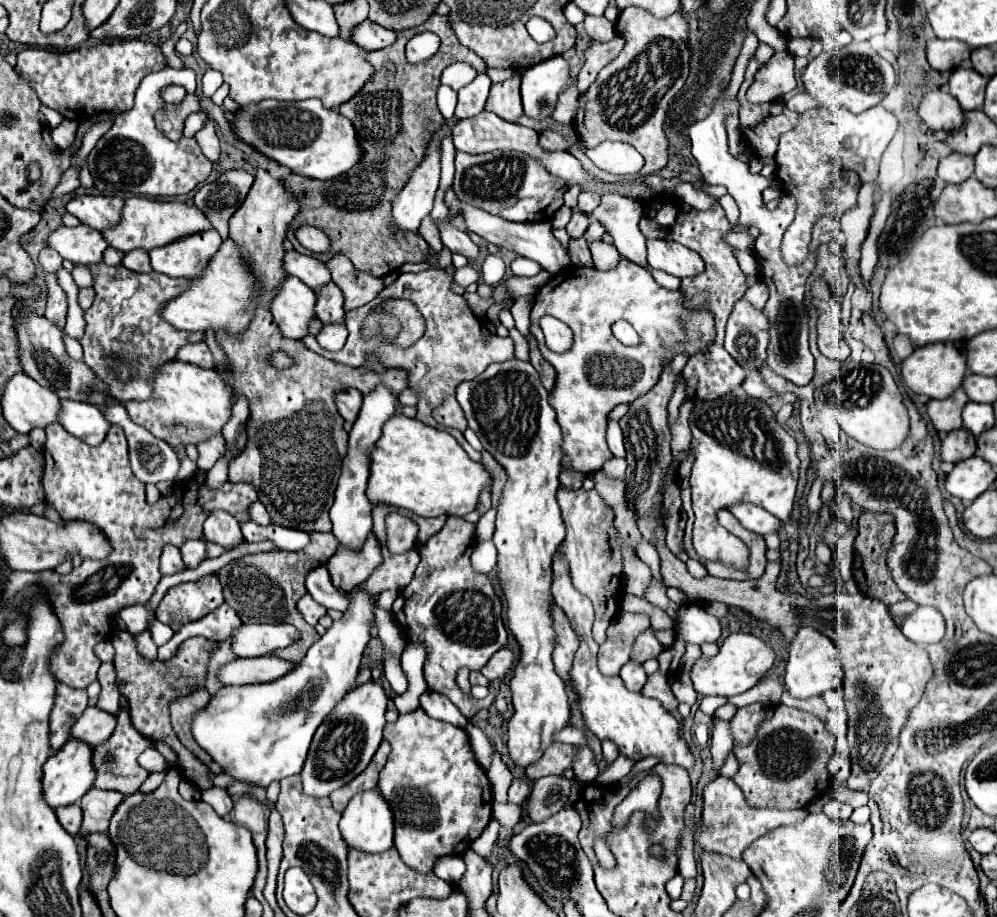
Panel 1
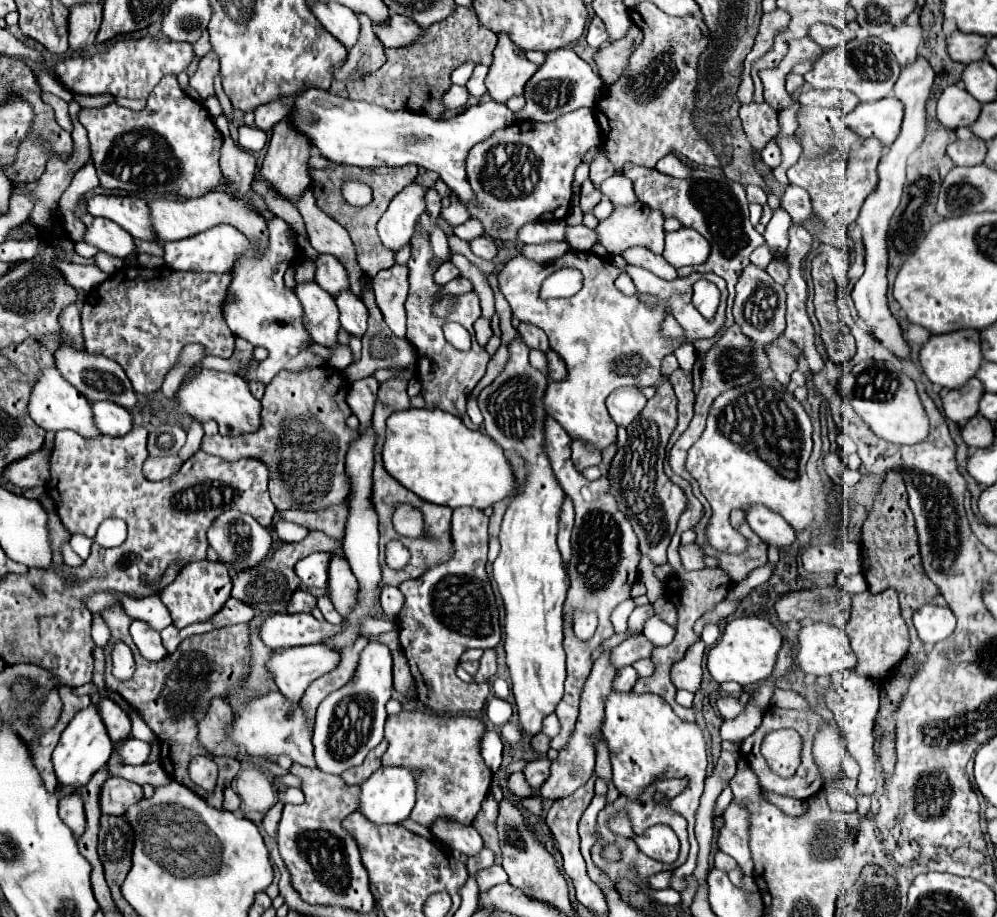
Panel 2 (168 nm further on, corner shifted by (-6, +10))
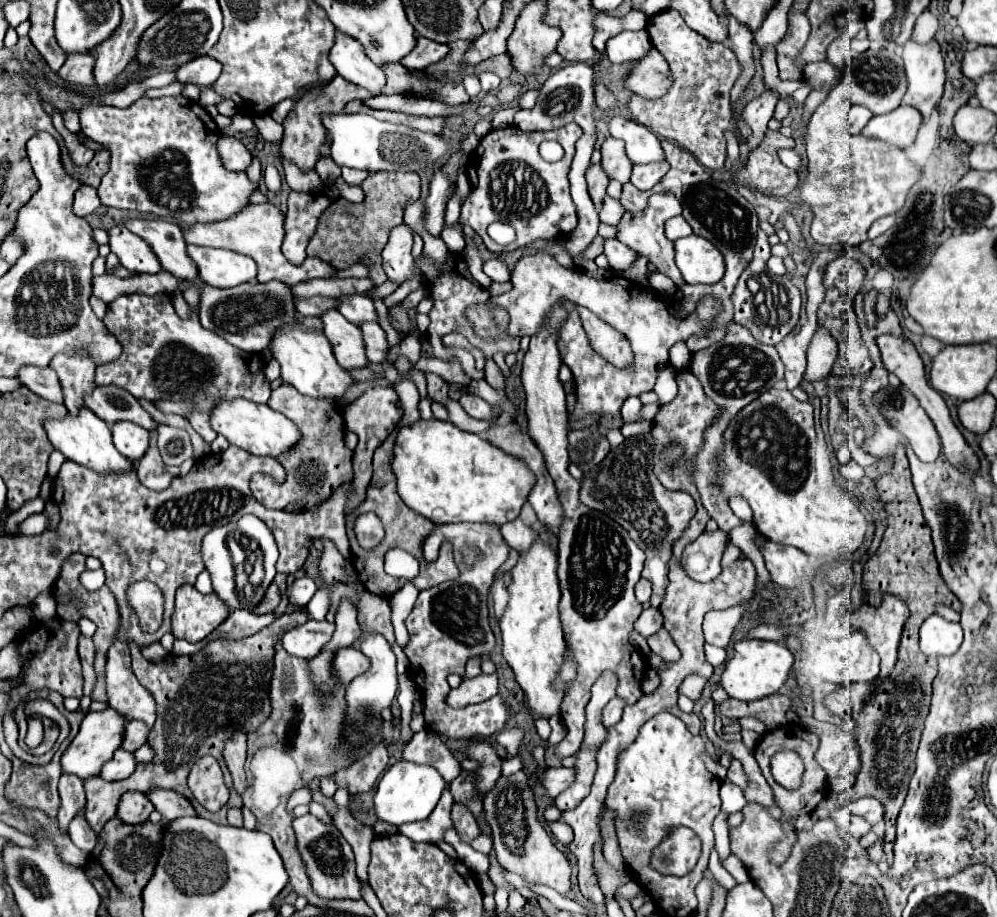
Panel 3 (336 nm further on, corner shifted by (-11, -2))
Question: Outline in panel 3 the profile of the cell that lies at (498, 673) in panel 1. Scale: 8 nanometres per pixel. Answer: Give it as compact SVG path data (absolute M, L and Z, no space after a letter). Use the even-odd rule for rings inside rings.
M480 674L476 678L464 678L458 688L450 690L446 696L446 704L452 708L464 708L468 704L484 702L498 692L496 674Z

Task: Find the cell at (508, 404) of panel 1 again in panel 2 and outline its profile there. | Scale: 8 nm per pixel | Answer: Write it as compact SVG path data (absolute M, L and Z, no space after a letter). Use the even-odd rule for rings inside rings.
M517 334L509 344L509 360L505 368L477 398L487 434L501 448L517 450L527 468L527 480L503 516L499 532L501 552L493 562L493 578L497 580L505 602L507 666L511 670L519 726L527 736L541 732L543 718L555 712L563 698L565 684L563 602L569 584L557 548L559 514L565 502L565 492L559 486L545 452L547 412L543 396L547 384L547 376L529 364L529 348L521 334Z

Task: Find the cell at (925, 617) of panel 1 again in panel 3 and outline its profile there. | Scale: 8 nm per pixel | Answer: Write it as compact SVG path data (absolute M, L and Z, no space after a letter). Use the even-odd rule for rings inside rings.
M928 616L920 628L920 648L930 656L950 656L962 644L962 626L942 616Z

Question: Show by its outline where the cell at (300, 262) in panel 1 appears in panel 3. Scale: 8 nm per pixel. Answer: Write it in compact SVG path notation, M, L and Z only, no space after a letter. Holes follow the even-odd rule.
M352 294L352 296L342 296L338 300L342 302L338 306L338 312L344 314L356 326L360 326L364 322L378 322L376 306L374 306L374 302L368 296L364 296L364 294Z

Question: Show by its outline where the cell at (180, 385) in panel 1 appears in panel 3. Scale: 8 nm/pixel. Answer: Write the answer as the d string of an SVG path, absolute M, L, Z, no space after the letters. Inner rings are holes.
M232 400L232 402L220 402L212 412L212 428L226 436L230 444L236 444L238 448L254 454L254 456L270 456L278 458L282 454L288 454L302 438L298 426L288 420L284 414L272 410L266 404L254 404L248 400Z

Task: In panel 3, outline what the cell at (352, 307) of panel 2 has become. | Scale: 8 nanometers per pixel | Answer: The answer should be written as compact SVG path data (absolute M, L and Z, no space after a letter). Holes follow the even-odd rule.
M370 322L360 326L362 334L364 334L364 342L366 342L366 354L370 358L370 362L374 364L382 364L386 360L386 352L388 352L388 340L386 340L386 332L380 328L380 324Z

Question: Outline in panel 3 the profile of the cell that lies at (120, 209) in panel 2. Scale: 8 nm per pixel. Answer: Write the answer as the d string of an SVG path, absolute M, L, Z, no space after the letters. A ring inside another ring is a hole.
M130 220L126 226L144 238L162 262L162 268L182 280L198 280L198 268L186 254L186 242L180 226L170 220Z

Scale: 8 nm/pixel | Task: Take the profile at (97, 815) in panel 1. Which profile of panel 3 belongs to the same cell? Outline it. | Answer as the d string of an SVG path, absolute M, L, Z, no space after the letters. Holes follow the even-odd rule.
M128 792L120 800L118 806L118 818L126 824L142 824L148 820L148 816L154 812L154 804L140 792Z

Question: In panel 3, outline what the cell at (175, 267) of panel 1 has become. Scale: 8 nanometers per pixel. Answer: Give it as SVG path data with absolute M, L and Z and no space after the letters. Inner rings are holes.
M188 246L188 256L196 262L200 280L216 288L230 288L256 280L256 262L232 250Z

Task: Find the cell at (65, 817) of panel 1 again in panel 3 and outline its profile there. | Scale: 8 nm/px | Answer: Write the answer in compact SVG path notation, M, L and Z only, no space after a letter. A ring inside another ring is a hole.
M76 816L72 822L70 822L70 838L72 842L84 850L84 852L92 852L94 846L96 846L96 832L90 828L90 824L86 822L86 818L82 816Z

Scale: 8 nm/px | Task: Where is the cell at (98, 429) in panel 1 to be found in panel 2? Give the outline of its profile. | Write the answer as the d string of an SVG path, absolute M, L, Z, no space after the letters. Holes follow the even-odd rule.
M107 400L93 402L91 412L93 412L93 422L101 434L125 436L133 426L133 418L129 410L125 410L123 406L115 406L115 402L107 402Z

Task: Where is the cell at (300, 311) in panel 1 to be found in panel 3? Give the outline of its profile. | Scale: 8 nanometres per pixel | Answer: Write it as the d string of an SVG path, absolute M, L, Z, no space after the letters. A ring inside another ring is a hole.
M328 310L320 318L324 322L324 334L340 366L344 366L346 370L366 368L368 358L362 340L362 330L356 324L348 322L338 310Z

